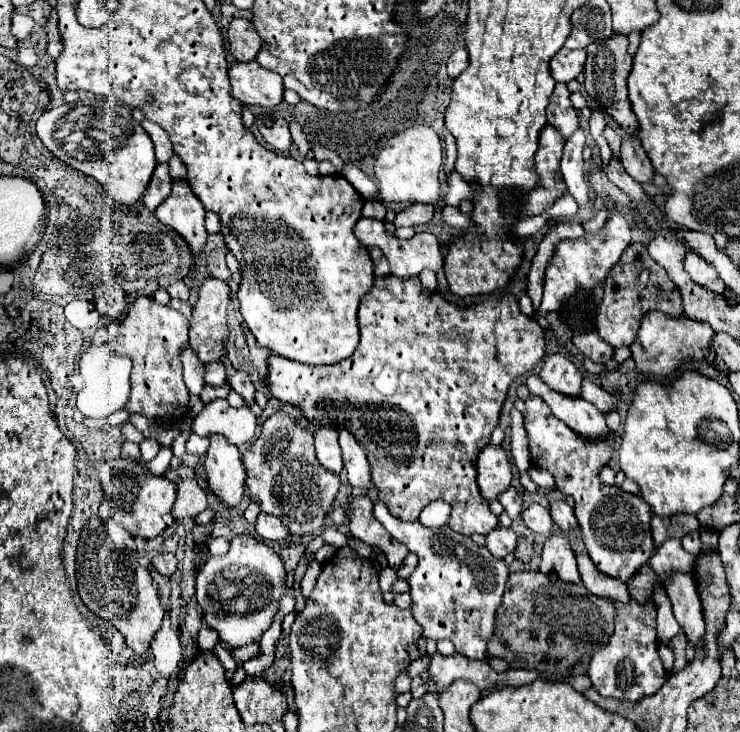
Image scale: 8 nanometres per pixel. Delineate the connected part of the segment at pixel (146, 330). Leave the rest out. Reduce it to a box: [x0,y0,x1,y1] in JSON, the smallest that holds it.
[108,297,190,421]

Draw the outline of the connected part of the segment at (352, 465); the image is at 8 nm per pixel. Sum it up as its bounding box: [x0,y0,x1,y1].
[338,427,378,499]

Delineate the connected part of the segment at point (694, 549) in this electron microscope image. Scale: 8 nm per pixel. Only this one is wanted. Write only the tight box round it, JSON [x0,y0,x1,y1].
[681,531,700,555]

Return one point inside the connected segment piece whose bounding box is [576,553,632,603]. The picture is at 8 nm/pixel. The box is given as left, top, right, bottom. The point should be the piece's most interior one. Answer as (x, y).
(602, 585)

